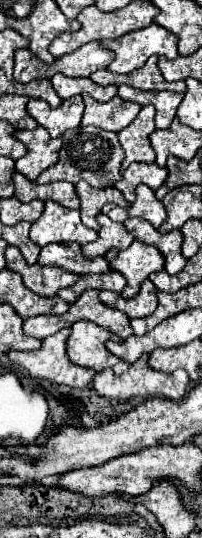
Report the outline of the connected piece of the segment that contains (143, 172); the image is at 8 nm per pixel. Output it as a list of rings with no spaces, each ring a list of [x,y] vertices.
[[[131,163],[123,173],[115,187],[125,195],[129,203],[135,201],[135,187],[145,183],[151,189],[157,189],[167,177],[167,169],[159,167],[157,163]]]

